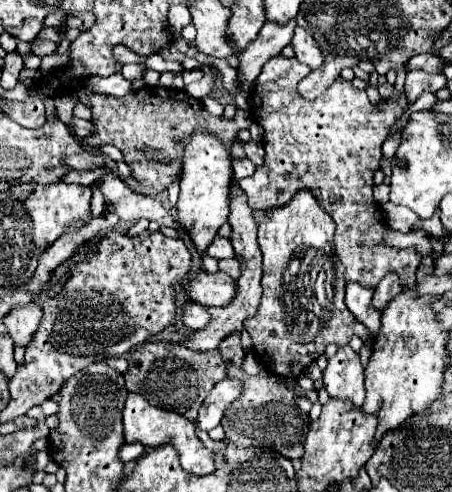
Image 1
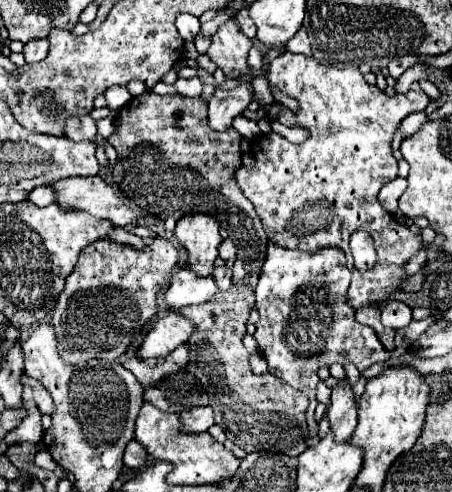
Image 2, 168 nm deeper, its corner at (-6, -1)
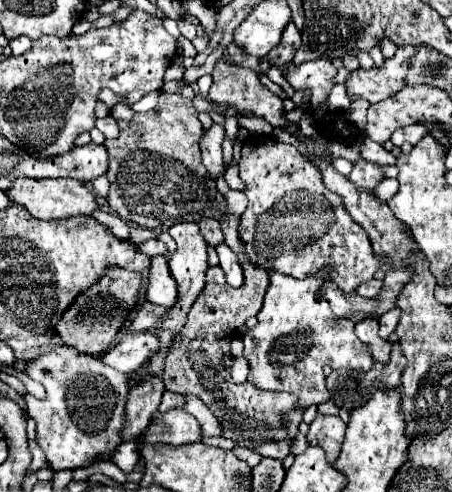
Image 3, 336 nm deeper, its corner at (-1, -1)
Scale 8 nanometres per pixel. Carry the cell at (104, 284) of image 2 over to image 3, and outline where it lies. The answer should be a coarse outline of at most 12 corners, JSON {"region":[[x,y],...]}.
{"region":[[110,268],[56,326],[82,354],[108,350],[142,276]]}

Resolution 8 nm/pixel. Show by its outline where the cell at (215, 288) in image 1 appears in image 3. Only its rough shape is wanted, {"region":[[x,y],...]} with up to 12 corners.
{"region":[[150,258],[146,298],[176,304],[176,282],[166,258]]}

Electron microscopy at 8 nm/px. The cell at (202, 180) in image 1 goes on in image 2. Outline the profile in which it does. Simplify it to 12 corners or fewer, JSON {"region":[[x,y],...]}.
{"region":[[203,212],[177,222],[175,236],[189,268],[213,272],[221,244],[219,220]]}

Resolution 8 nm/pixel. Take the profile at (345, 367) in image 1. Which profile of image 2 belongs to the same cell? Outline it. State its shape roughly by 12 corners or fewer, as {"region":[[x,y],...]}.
{"region":[[345,378],[333,388],[329,422],[335,440],[357,426],[357,398]]}

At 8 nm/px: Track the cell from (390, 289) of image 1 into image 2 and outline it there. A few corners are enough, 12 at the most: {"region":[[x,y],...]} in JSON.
{"region":[[391,300],[381,308],[381,322],[395,330],[411,322],[411,308]]}

